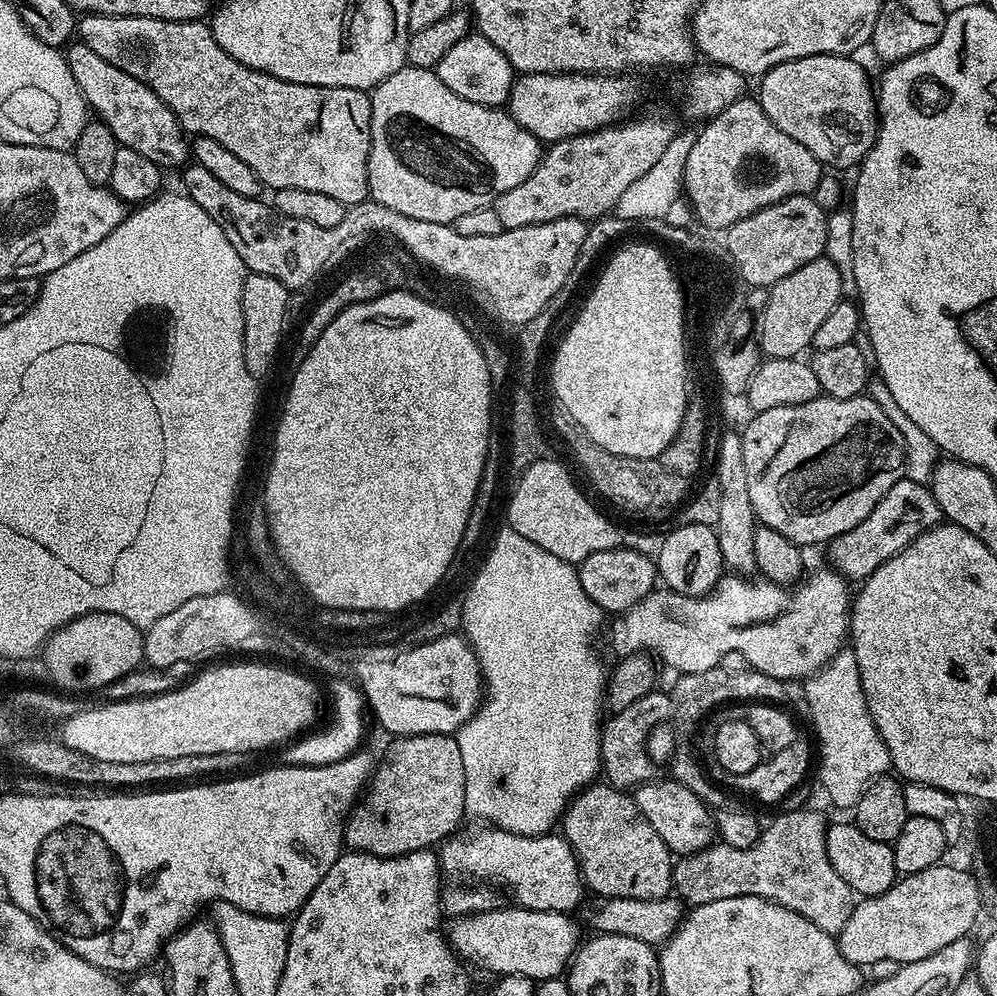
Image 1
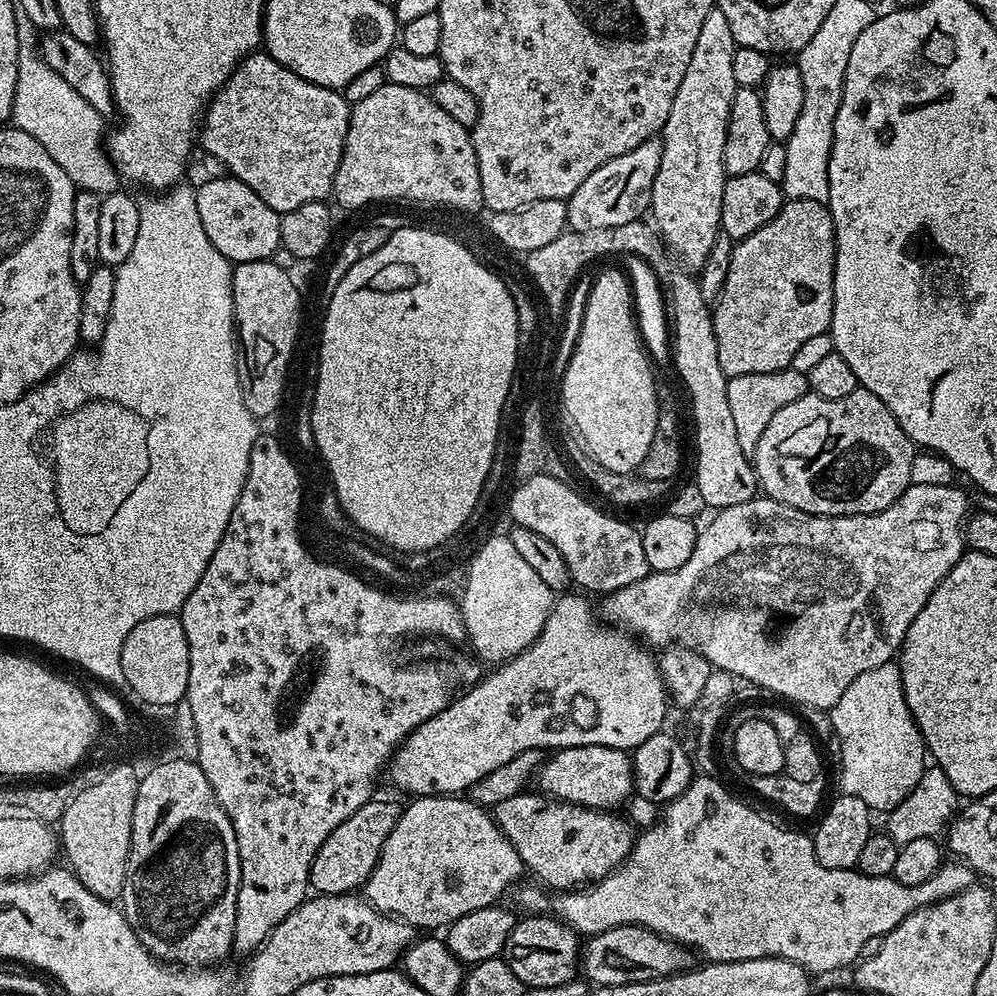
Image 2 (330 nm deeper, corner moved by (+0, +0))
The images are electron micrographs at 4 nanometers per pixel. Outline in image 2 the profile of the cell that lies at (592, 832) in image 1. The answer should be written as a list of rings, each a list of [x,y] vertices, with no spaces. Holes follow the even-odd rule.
[[[525,790],[514,798],[506,798],[506,802],[498,802],[494,819],[510,846],[518,850],[518,858],[524,863],[525,869],[529,873],[532,871],[542,883],[560,888],[556,890],[580,890],[603,880],[623,864],[635,844],[634,831],[615,813],[565,804],[563,800],[553,800],[536,790]]]

